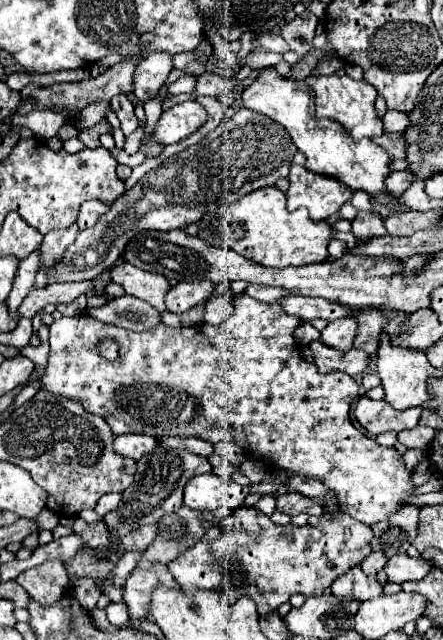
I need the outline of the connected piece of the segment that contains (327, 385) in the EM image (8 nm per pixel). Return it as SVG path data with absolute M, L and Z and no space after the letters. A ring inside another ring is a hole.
M246 293L236 295L234 313L218 327L208 325L208 323L198 323L198 325L188 325L188 327L168 327L166 323L160 323L148 331L128 331L122 327L112 327L108 323L100 323L98 319L92 319L90 315L84 315L84 313L74 315L74 317L60 317L50 325L50 337L48 337L50 355L48 355L44 375L40 377L40 389L54 393L54 395L60 395L60 397L68 397L68 399L80 403L86 411L100 415L104 421L110 423L110 429L114 435L144 433L144 435L154 435L156 439L162 439L162 437L200 437L200 439L210 441L210 443L218 443L224 439L234 441L244 451L248 451L250 455L256 455L258 459L264 459L268 465L274 465L274 469L290 469L290 471L298 471L298 473L322 479L328 489L336 491L338 501L340 501L340 509L344 513L352 515L356 521L372 525L372 523L378 523L380 519L388 519L388 515L392 515L392 513L400 511L400 507L404 507L406 497L414 495L414 489L416 489L414 479L412 479L414 471L404 465L402 455L394 447L380 447L372 437L366 437L364 433L360 433L352 425L350 403L358 397L358 389L360 389L358 383L350 375L344 375L340 371L330 371L328 375L320 375L320 371L316 371L316 363L306 363L300 357L300 347L296 347L296 341L292 337L292 331L298 325L300 325L300 319L296 319L294 315L286 315L280 305L256 301L256 299L248 297ZM100 339L112 339L118 343L116 361L106 361L100 355L100 351L96 351L96 343L100 343Z

